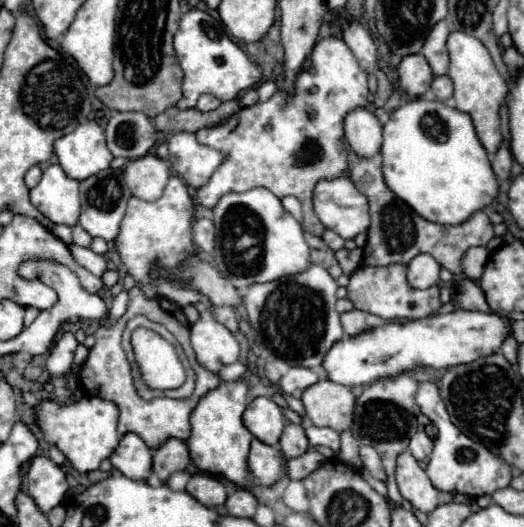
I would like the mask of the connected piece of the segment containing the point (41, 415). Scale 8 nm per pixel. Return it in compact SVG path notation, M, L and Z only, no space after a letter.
M82 397L74 403L56 403L54 399L44 399L36 405L36 423L42 429L44 441L56 445L76 471L88 473L100 467L104 459L118 445L118 407L102 397Z

